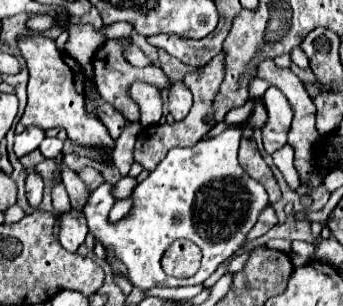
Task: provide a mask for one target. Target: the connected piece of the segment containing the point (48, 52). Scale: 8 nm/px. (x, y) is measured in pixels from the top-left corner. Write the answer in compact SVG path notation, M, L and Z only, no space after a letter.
M19 36L17 38L19 52L37 50L39 54L23 54L29 70L29 84L27 84L27 108L17 124L17 132L23 132L27 126L39 126L43 130L61 126L67 130L69 140L83 144L83 146L97 146L109 144L113 146L115 140L109 136L107 128L97 120L85 114L85 76L83 68L77 60L73 60L67 52L55 46L53 38L47 36Z

